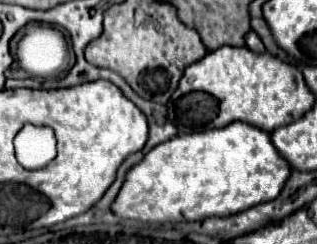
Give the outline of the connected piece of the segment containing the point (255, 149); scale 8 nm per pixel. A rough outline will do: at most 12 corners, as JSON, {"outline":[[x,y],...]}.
{"outline":[[244,121],[176,135],[112,205],[150,223],[274,201],[292,167]]}

